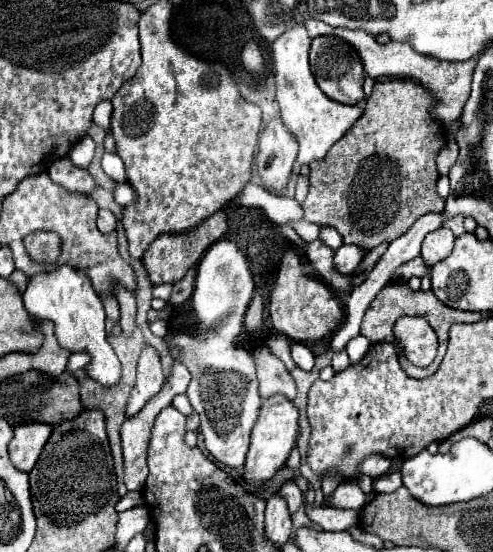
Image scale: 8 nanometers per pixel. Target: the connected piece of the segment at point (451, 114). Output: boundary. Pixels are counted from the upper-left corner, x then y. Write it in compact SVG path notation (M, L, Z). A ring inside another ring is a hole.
M309 18L303 22L309 36L323 36L323 34L335 34L343 40L347 40L349 44L353 44L363 60L365 66L365 74L371 78L381 78L381 76L405 76L405 78L415 78L419 80L437 100L437 106L433 110L433 116L441 120L443 126L447 126L449 122L457 120L463 112L463 106L469 98L469 86L471 86L471 76L473 76L473 68L477 64L475 58L467 60L467 62L439 62L437 58L427 58L423 54L417 54L409 44L399 44L399 42L389 42L385 46L377 44L375 36L363 32L363 30L345 30L345 28L331 28L329 24L323 24L315 18Z

